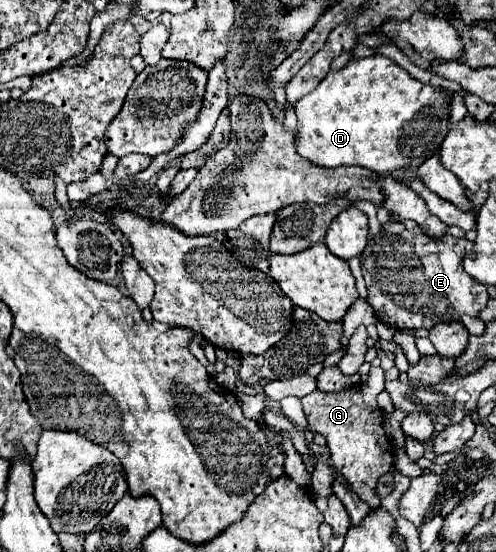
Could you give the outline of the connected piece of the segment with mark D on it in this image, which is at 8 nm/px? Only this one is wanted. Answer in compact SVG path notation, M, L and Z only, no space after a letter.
M373 55L367 59L353 59L341 71L329 71L327 77L317 85L315 91L305 95L297 105L297 135L295 151L319 167L339 167L339 165L359 165L379 175L389 175L395 169L419 169L423 161L435 155L449 131L447 117L435 117L427 111L431 105L447 105L447 97L441 89L423 85L413 79L403 67L393 63L383 55Z

